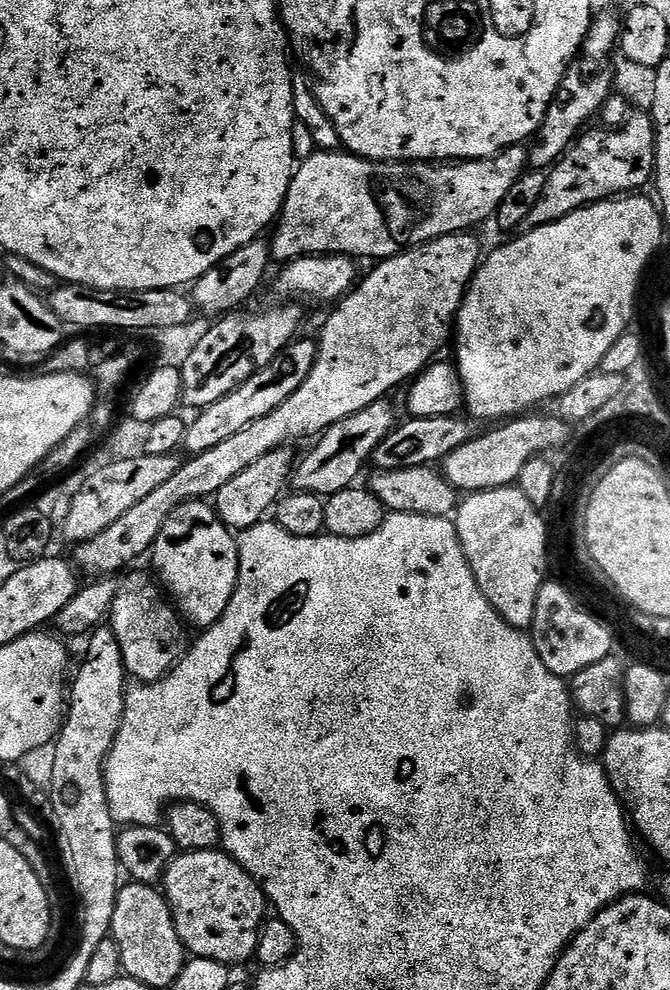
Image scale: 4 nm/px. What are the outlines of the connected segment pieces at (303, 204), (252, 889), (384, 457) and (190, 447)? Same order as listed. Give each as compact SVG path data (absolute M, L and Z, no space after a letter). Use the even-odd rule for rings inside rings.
M524 146L508 148L506 151L501 152L500 155L491 156L485 160L466 160L463 162L389 162L387 160L365 160L363 156L353 156L344 150L338 152L321 152L318 150L311 158L303 161L292 173L290 190L287 198L284 199L284 210L280 213L278 223L270 236L272 259L276 262L287 262L298 260L301 256L339 254L353 258L369 256L372 262L379 262L388 259L389 256L396 256L400 252L406 252L410 248L419 248L421 244L429 244L430 241L437 240L443 236L467 233L472 230L475 224L480 224L483 220L491 221L495 217L502 198L506 198L506 194L510 194L510 186L514 186L517 178L524 175L529 164L530 152Z
M223 850L181 851L170 862L162 881L162 891L172 908L172 917L185 949L192 956L217 960L229 966L252 960L256 955L260 929L264 926L270 905L260 883L234 857Z
M463 415L443 416L442 418L408 418L397 423L391 434L376 448L375 467L382 472L426 468L439 465L458 446L470 442L480 435L482 428L477 421Z
M300 338L289 344L280 355L274 358L274 362L259 368L245 384L238 386L226 398L203 409L197 415L200 417L188 424L182 445L183 451L197 456L206 450L214 450L218 442L226 442L226 438L238 434L238 430L246 430L250 422L258 418L266 418L266 414L278 410L278 406L282 406L282 402L286 402L306 382L306 378L314 370L317 351L317 341L312 338Z

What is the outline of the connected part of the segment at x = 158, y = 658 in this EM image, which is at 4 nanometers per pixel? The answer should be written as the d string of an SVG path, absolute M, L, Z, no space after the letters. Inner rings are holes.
M131 572L125 573L119 581L119 592L115 595L114 606L111 607L108 622L112 633L115 634L119 648L122 650L124 667L129 675L141 683L152 683L168 675L172 668L179 663L181 657L190 647L190 636L188 640L181 617L163 594L155 577L150 572L149 574L146 572Z

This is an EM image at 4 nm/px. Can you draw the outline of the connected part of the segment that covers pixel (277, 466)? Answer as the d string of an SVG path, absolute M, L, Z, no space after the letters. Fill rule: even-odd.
M291 447L276 448L266 458L258 458L254 466L242 470L242 474L230 478L222 490L218 490L214 497L214 507L216 513L220 515L220 521L226 527L235 530L237 533L244 532L252 528L255 524L261 523L264 516L275 509L281 496L285 495L290 481L294 475L294 460L292 464ZM285 487L285 488L284 488Z

